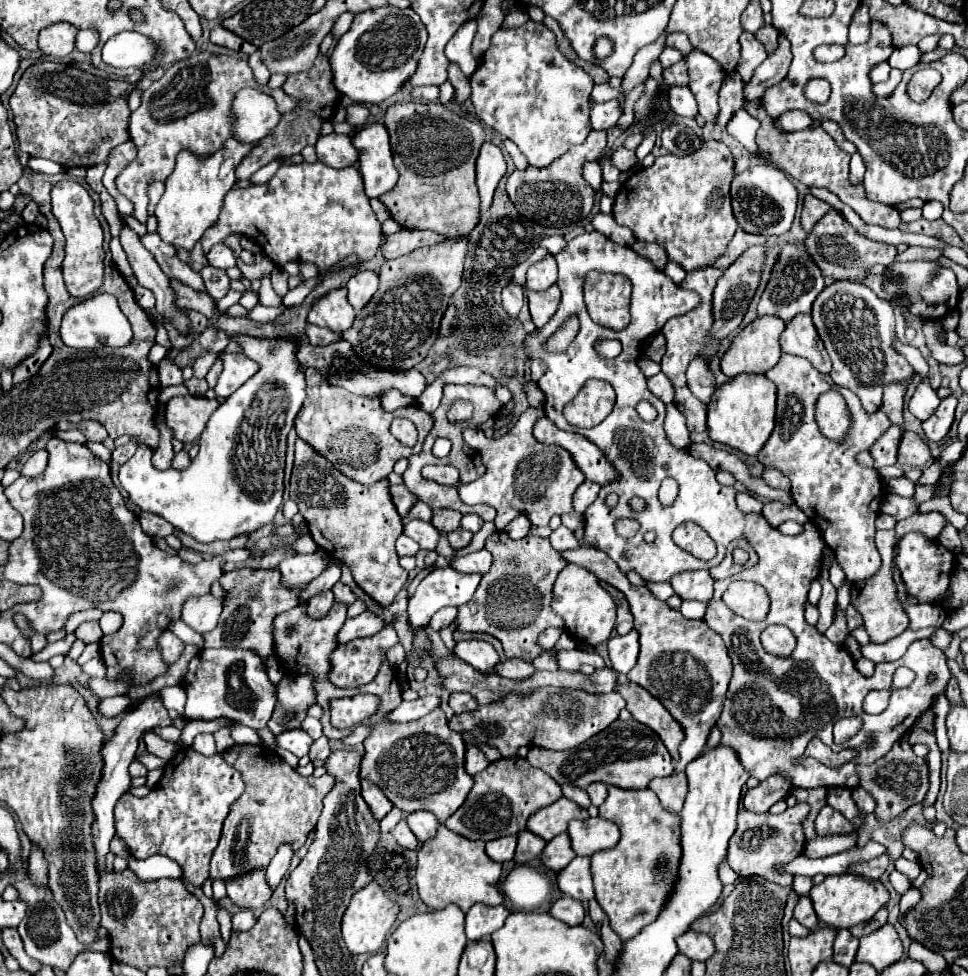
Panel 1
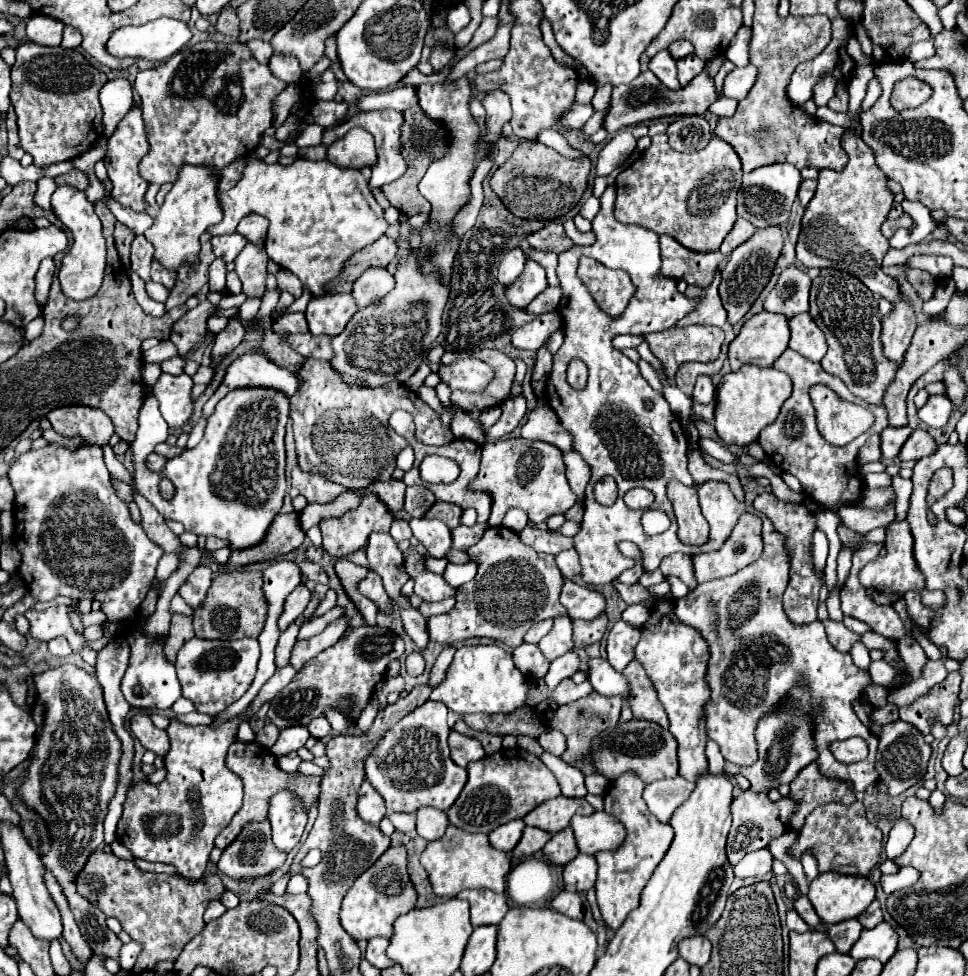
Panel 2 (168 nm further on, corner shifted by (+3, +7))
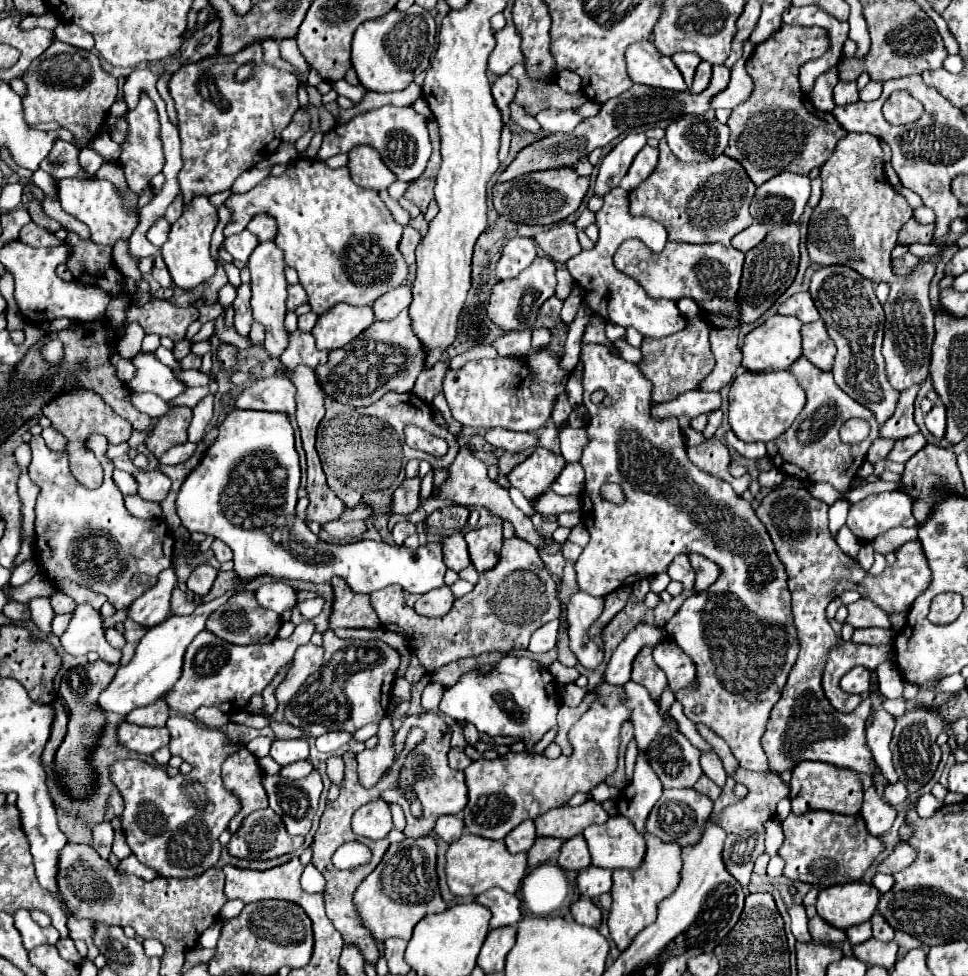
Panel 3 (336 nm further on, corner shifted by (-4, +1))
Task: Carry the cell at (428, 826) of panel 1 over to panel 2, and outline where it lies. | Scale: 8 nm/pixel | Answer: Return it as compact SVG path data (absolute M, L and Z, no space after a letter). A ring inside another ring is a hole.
M424 806L416 812L416 832L424 840L432 842L432 840L440 838L444 834L444 830L446 830L446 814L442 810Z

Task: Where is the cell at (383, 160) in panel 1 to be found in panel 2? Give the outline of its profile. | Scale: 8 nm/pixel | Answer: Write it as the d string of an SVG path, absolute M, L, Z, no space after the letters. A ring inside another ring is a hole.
M396 110L360 112L360 114L352 116L350 120L346 120L346 122L342 122L342 124L336 124L336 126L328 128L328 130L324 132L324 140L322 140L322 142L328 146L328 144L332 144L334 140L342 138L342 136L344 136L348 130L352 130L354 126L364 128L366 132L370 132L370 134L374 136L374 140L376 140L378 158L376 158L376 162L372 164L372 178L370 178L368 186L370 186L370 190L382 188L384 184L390 184L390 182L398 180L398 178L406 172L406 164L404 164L404 160L402 160L402 156L400 156L400 120L402 120L402 112L396 112Z

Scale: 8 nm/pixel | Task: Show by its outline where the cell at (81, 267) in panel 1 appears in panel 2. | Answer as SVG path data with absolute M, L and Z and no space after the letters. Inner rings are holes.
M74 186L56 188L56 192L52 194L52 212L72 232L74 238L70 250L62 258L62 266L58 272L62 292L72 300L86 300L88 296L94 296L102 286L104 268L106 268L106 240L102 234L100 218L96 216L92 202L86 198L86 192Z

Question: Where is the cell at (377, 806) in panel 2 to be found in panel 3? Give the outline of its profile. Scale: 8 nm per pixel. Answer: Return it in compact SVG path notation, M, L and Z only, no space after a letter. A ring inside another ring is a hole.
M383 800L369 802L367 806L361 806L353 814L353 830L359 836L367 836L371 840L381 840L389 834L391 828L393 828L391 812L389 812L387 802L383 802Z

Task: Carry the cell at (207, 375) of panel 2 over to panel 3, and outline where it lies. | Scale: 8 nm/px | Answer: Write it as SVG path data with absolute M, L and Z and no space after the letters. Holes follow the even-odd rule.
M208 386L188 388L185 392L169 401L168 404L170 406L188 406L192 409L208 394Z

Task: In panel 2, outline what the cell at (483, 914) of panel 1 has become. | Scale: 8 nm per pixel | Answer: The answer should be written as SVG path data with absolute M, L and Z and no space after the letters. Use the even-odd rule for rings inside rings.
M464 890L458 898L470 902L470 922L474 926L498 924L508 912L508 902L504 894L488 892L488 890Z

